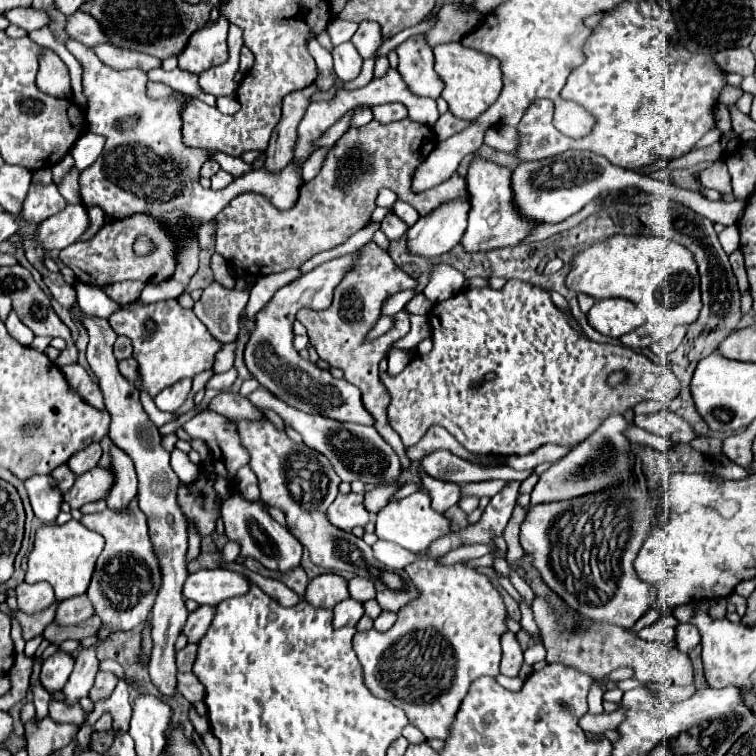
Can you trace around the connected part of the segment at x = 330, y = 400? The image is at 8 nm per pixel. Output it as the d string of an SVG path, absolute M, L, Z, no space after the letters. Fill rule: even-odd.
M355 253L345 255L333 261L327 261L309 273L297 277L289 285L281 287L275 291L271 301L255 315L255 329L251 331L245 351L243 351L243 361L251 375L273 395L283 399L285 403L291 403L293 407L305 411L305 413L319 413L329 419L337 421L347 421L347 423L361 423L361 425L373 425L371 413L363 409L361 393L359 387L351 385L345 379L335 379L331 377L329 371L317 369L313 363L303 361L299 355L295 357L293 349L293 331L291 325L295 321L295 313L303 307L309 309L327 309L333 299L333 289L335 285L343 279L343 273L353 265Z

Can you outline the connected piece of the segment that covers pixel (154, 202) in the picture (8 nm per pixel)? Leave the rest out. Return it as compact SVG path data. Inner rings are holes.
M67 39L65 47L77 57L83 67L83 93L87 98L88 131L106 137L103 153L93 165L81 173L79 179L83 205L99 205L107 217L121 219L131 213L151 213L171 225L183 237L177 271L173 275L179 283L189 283L199 267L199 247L185 229L183 217L199 223L211 221L231 199L241 193L259 193L281 211L287 211L297 201L297 191L303 185L301 165L291 161L283 173L267 173L267 169L251 171L249 179L235 179L223 191L207 191L199 185L199 169L211 155L209 151L189 149L181 141L181 113L179 99L153 101L145 95L147 75L141 69L115 71L103 65L91 47Z

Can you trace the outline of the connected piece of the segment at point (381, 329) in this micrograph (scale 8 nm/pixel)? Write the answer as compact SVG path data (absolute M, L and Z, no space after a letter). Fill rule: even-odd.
M385 316L379 318L374 327L368 332L366 338L368 340L373 340L384 333L386 333L393 326L393 317Z

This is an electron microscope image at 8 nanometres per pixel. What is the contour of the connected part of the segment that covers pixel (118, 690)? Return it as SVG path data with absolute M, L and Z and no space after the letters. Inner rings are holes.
M119 679L116 688L113 690L111 696L94 705L94 710L89 714L84 724L92 725L105 712L111 714L113 723L112 728L117 733L125 733L129 729L129 722L132 715L132 707L129 703L129 692L126 682Z

